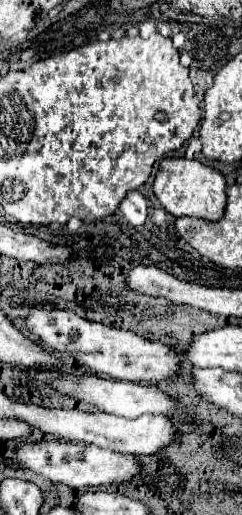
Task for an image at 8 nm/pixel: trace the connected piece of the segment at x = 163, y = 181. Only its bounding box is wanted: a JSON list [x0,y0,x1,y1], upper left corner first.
[154,157,226,221]

